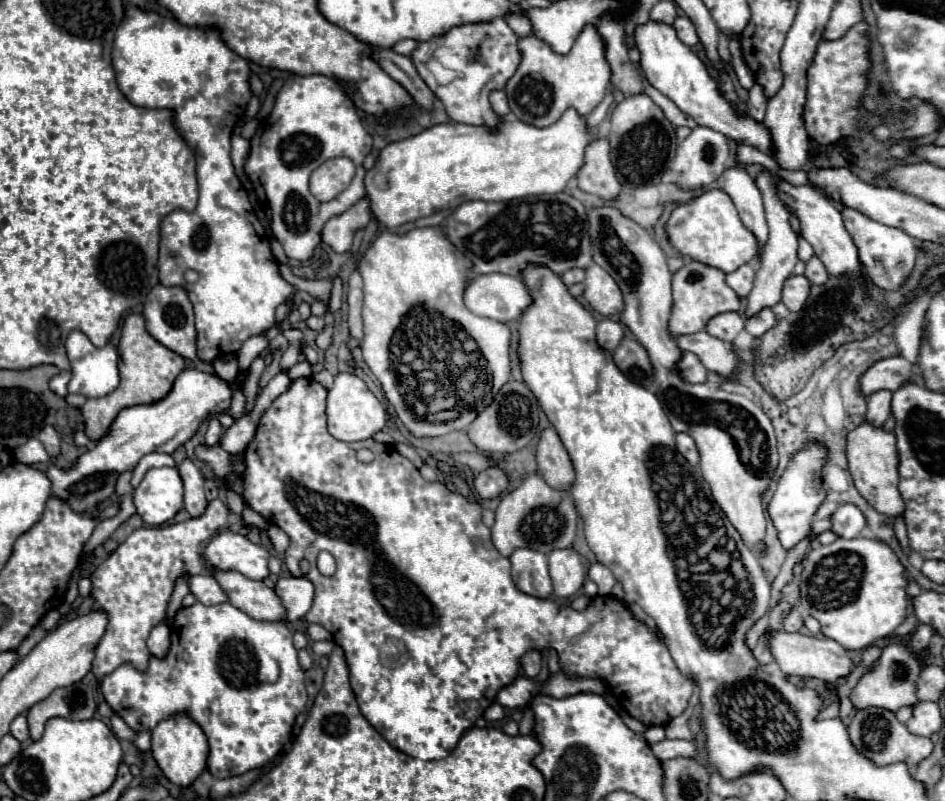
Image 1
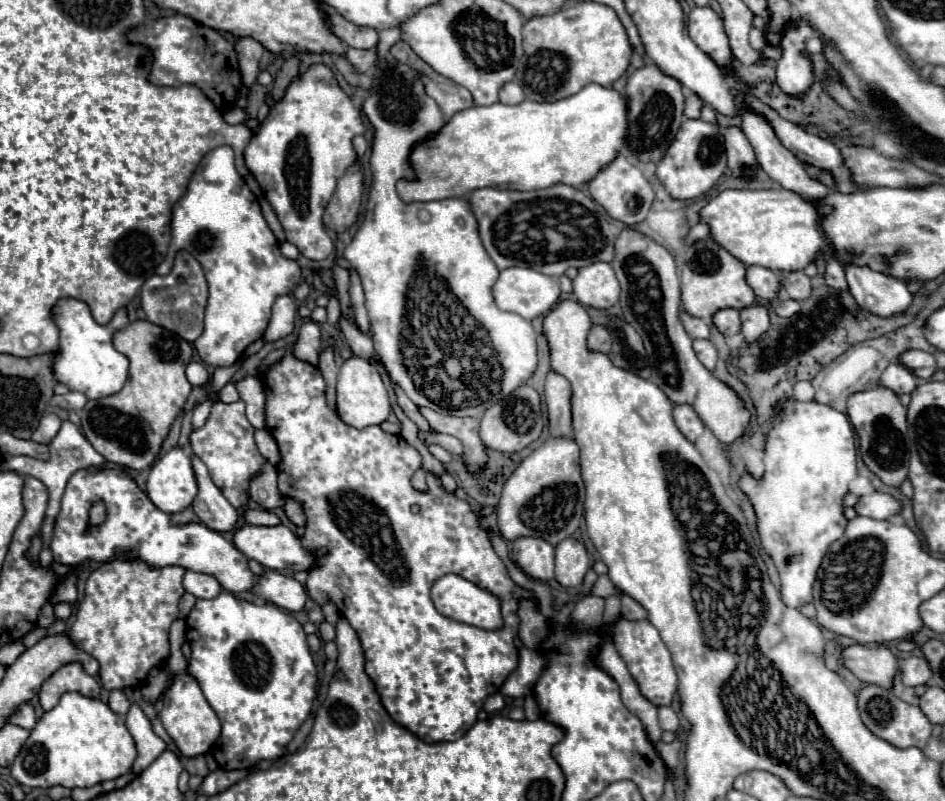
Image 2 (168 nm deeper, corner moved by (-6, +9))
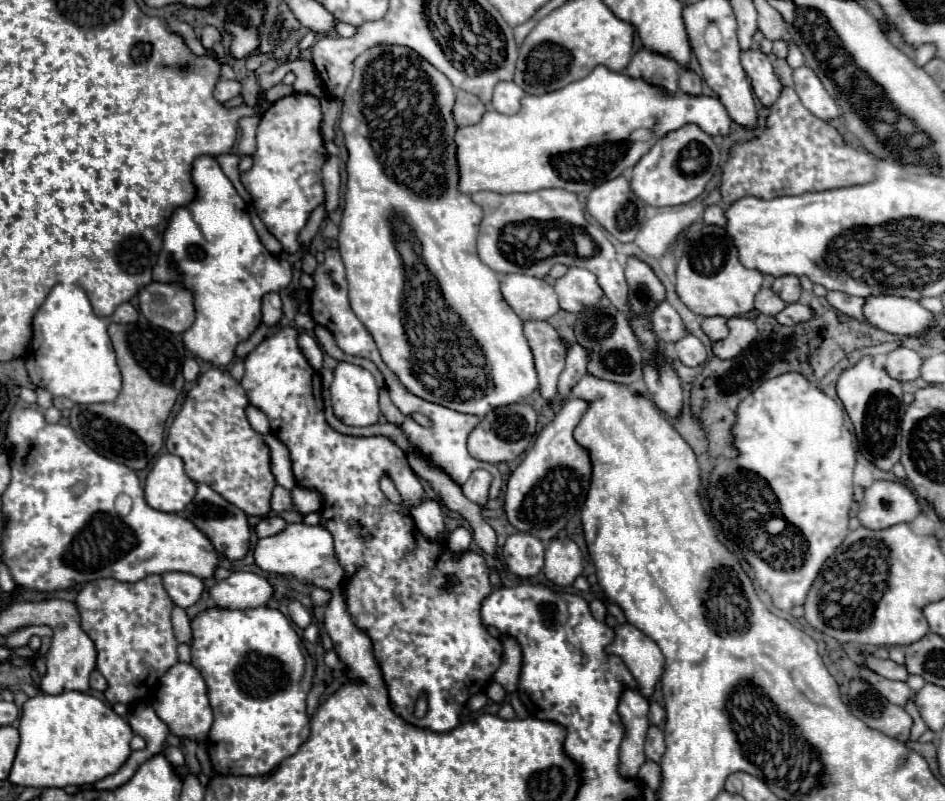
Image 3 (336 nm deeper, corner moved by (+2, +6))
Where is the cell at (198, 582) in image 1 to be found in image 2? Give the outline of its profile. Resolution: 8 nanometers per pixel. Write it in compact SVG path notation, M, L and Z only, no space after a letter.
M185 571L183 589L197 599L213 599L221 593L221 585L215 577L205 573L195 573L195 571Z

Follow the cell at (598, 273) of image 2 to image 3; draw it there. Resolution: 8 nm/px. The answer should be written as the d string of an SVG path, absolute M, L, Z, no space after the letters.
M569 268L569 272L555 282L559 306L567 312L581 312L587 306L599 304L603 298L597 276L585 268Z

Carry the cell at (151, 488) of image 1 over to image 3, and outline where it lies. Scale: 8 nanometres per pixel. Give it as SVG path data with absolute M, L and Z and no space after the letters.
M161 454L145 480L145 500L161 512L181 512L195 496L195 482L185 474L183 460Z

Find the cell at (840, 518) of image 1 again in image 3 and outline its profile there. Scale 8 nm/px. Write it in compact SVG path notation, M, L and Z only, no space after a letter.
M873 482L865 488L857 518L869 530L883 530L919 516L919 502L909 488L899 482Z

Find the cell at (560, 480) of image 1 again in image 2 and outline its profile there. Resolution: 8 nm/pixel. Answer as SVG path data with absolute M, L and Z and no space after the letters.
M549 371L545 381L545 401L551 435L571 437L571 383L563 375Z

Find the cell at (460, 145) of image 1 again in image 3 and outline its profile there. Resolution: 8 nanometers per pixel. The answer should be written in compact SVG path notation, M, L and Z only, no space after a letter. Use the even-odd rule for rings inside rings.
M597 66L589 76L567 84L561 90L541 96L525 96L521 110L513 116L487 110L485 116L473 126L457 128L457 170L461 194L473 194L479 190L489 192L535 192L541 188L565 188L569 192L589 192L597 184L621 176L625 170L637 164L637 160L667 132L685 124L697 124L711 136L729 136L731 118L725 106L717 98L709 96L667 96L659 88L649 86L643 80L629 78L627 74L611 72L605 66ZM635 130L651 130L653 136L633 136Z

